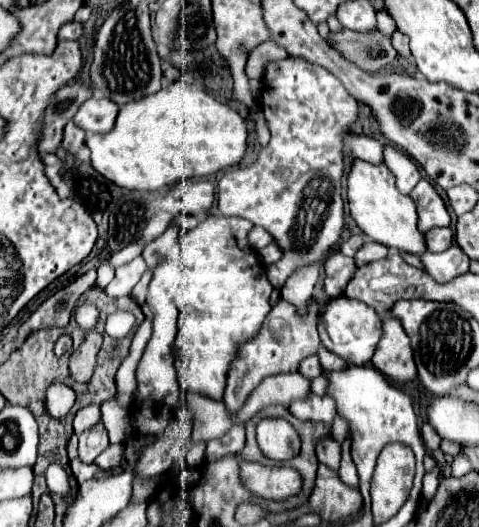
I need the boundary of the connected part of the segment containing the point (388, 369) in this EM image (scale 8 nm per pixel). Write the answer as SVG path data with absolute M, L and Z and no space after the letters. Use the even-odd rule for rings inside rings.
M386 317L384 319L384 337L378 343L378 349L372 357L372 365L384 373L386 377L408 383L414 381L418 371L410 347L410 339L406 337L402 325L398 325L398 319Z

